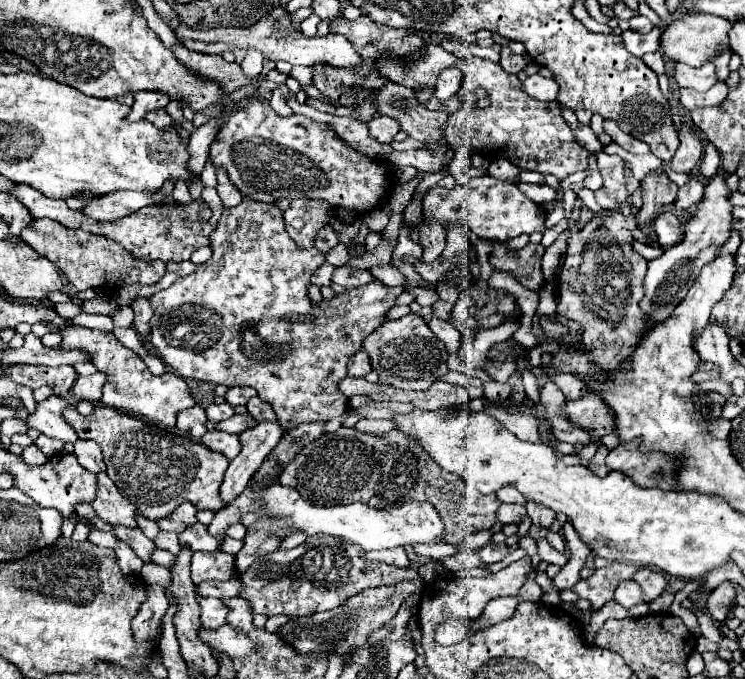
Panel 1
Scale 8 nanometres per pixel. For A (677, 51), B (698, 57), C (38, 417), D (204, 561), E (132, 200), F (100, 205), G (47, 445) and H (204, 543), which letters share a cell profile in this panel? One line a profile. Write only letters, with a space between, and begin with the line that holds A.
A B
C
D
E F
G
H

